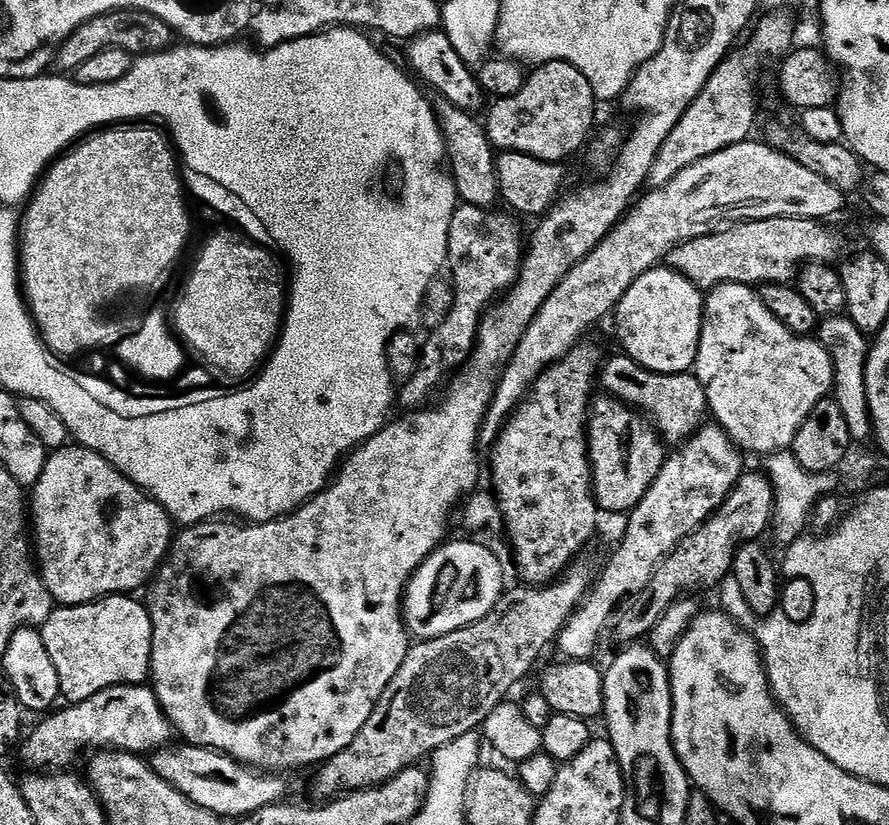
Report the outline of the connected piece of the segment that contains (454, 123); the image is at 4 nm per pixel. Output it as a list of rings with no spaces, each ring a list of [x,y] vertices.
[[[451,106],[441,107],[438,112],[440,121],[440,130],[444,133],[444,146],[446,149],[446,160],[450,165],[452,163],[451,179],[456,186],[457,197],[465,204],[472,204],[481,210],[491,209],[492,203],[500,200],[500,187],[496,181],[496,156],[492,144],[488,141],[488,135],[483,123],[475,120],[471,111],[464,111],[460,108]]]

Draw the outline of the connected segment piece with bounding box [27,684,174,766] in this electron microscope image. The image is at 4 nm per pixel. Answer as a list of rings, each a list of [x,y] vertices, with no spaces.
[[[119,684],[94,694],[94,698],[86,698],[62,708],[45,715],[41,719],[45,720],[33,727],[27,735],[29,738],[50,740],[50,756],[66,756],[69,766],[77,763],[83,748],[152,754],[163,749],[167,745],[164,743],[174,736],[172,724],[165,719],[155,692],[148,686]]]

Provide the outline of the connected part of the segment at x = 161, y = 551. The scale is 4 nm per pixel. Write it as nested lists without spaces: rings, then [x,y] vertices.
[[[71,447],[60,448],[57,452],[53,451],[49,455],[38,482],[30,492],[30,528],[34,533],[34,556],[38,561],[40,577],[44,579],[46,590],[52,595],[53,601],[60,606],[88,604],[91,600],[102,600],[105,596],[135,593],[135,588],[141,587],[140,589],[143,589],[151,581],[156,569],[160,567],[161,560],[168,555],[168,546],[174,539],[174,521],[158,501],[153,500],[135,482],[122,475],[109,460],[102,458],[97,452],[92,452],[88,448]]]

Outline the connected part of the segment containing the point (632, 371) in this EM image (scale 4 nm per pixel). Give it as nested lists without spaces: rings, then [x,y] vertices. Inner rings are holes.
[[[617,354],[613,360],[608,360],[598,372],[598,380],[604,383],[604,388],[621,405],[635,410],[637,413],[645,412],[657,433],[662,437],[663,443],[683,445],[692,438],[703,425],[703,416],[707,413],[707,400],[704,387],[700,380],[690,372],[674,374],[658,374],[646,370],[640,364],[635,364],[631,358]]]

